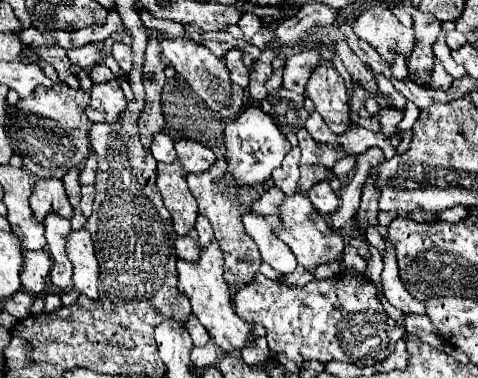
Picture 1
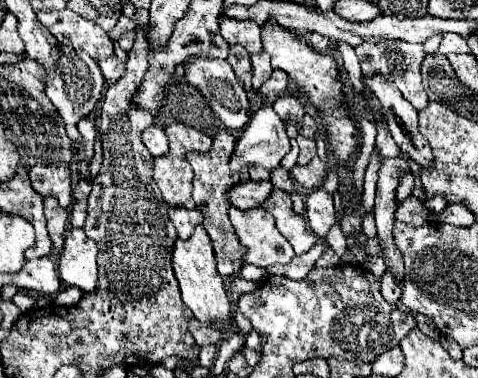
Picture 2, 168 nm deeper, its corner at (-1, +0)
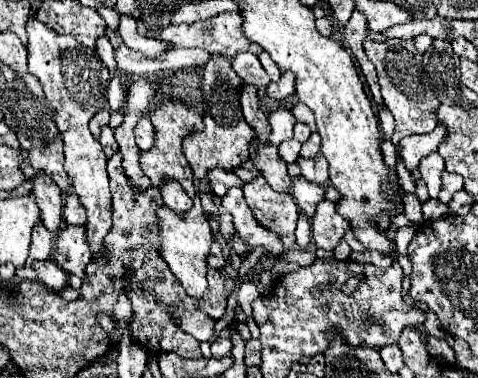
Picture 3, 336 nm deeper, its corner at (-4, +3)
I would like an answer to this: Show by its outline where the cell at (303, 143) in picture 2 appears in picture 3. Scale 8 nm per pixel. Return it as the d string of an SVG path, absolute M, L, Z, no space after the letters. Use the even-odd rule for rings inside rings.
M314 132L314 134L308 138L308 142L302 144L300 158L312 158L312 156L316 156L318 152L320 152L320 134Z

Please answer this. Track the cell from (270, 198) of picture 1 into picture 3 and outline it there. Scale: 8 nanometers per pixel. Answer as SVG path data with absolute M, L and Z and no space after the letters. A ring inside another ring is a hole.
M214 168L214 170L208 172L208 182L210 182L214 194L220 196L220 198L226 194L228 186L238 186L238 188L244 186L244 182L238 180L238 178L234 176L234 172L224 172L224 170L220 170L220 168Z

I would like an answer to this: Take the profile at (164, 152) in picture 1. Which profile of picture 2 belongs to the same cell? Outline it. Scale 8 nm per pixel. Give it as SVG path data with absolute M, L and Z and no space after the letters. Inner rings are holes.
M151 125L149 129L145 129L145 133L141 137L143 137L143 143L145 143L145 147L149 149L149 153L153 157L161 157L161 153L169 151L167 137L165 137L165 131L161 127Z

